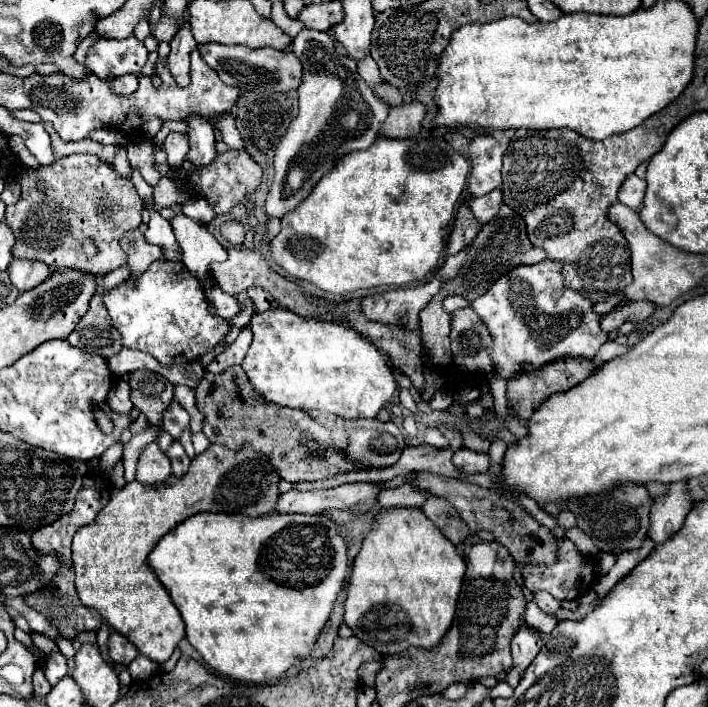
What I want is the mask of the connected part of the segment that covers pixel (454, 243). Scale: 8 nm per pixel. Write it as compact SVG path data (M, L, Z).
M470 198L464 200L456 212L456 220L454 220L454 228L450 232L450 238L448 238L448 248L446 248L446 254L456 254L458 250L462 250L464 246L468 246L474 236L478 234L478 230L482 228L482 224L474 218L474 214L470 212L470 206L468 206Z

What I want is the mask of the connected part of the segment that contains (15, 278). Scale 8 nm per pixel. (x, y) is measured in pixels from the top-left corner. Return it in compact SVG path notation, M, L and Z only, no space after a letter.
M12 260L8 266L8 274L12 284L20 292L24 292L42 284L54 274L54 270L48 264L42 264L40 260Z

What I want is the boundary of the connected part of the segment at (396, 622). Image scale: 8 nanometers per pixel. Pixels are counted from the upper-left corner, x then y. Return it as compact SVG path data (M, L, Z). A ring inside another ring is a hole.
M420 508L380 510L372 530L362 542L360 554L354 560L352 576L346 586L344 622L354 636L370 644L382 656L398 656L410 646L436 648L452 626L464 572L466 562L458 548L442 536L442 532L424 516Z

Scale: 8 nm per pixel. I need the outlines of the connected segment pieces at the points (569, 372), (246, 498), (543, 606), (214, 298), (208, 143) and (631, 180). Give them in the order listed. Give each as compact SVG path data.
M606 342L606 344L602 344L602 348L596 352L596 356L592 360L584 360L580 356L576 356L576 358L574 356L566 356L566 358L558 358L558 360L554 360L550 364L544 364L536 372L522 372L522 376L514 376L514 380L508 380L508 392L506 392L508 404L518 410L518 416L522 420L528 420L532 416L534 404L540 404L548 396L552 396L556 392L564 392L564 390L576 386L578 382L588 378L594 368L598 368L606 360L610 360L614 356L620 356L620 354L626 354L626 352L628 352L628 346L618 344L618 342Z
M212 444L208 452L196 456L190 462L190 470L184 476L170 474L158 484L140 484L138 480L128 482L122 488L114 488L106 506L98 512L96 520L88 526L82 526L72 540L72 562L76 572L76 590L84 606L98 610L98 614L108 622L110 628L124 634L140 654L148 656L154 662L164 662L170 658L178 642L184 638L184 622L180 612L172 604L166 588L148 564L148 554L158 544L158 540L176 528L182 520L198 512L226 512L226 514L244 514L244 516L264 516L276 510L280 496L276 468L270 458L250 444L242 444L238 450L230 450L220 444Z
M538 592L538 594L534 594L534 602L538 604L538 608L542 610L542 612L546 612L546 614L556 614L562 606L560 606L560 602L554 598L554 596L550 596L548 592Z
M208 278L206 282L210 282L208 288L206 288L206 296L208 296L208 300L216 306L218 316L222 316L222 318L234 318L234 316L238 314L238 310L236 310L236 308L238 308L236 300L230 298L230 296L226 296L226 294L214 284L212 278Z
M190 116L188 120L188 144L190 150L186 154L186 162L190 162L196 168L208 166L214 160L216 154L216 138L214 138L214 126L206 122L206 118Z
M630 174L624 184L618 190L618 200L622 204L626 204L628 208L640 210L642 208L642 198L644 198L644 190L646 190L646 182L642 178L638 178L636 174Z

